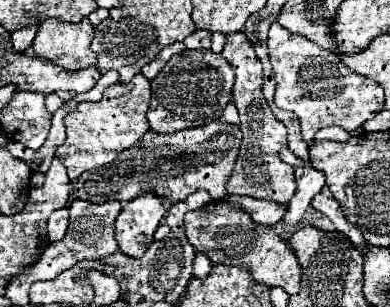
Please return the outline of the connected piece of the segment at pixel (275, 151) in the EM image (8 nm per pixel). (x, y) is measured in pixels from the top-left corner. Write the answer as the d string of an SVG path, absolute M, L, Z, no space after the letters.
M243 32L227 34L227 44L223 48L223 58L229 60L231 68L235 70L235 84L233 84L233 104L239 110L241 116L241 150L239 158L235 162L231 180L227 182L227 192L242 196L251 196L261 200L271 200L279 204L287 204L291 196L295 194L295 176L293 176L293 166L285 164L279 156L281 148L287 146L287 130L285 126L273 116L271 108L267 106L261 86L263 86L263 70L261 64L255 56L255 50L251 48L247 36Z

